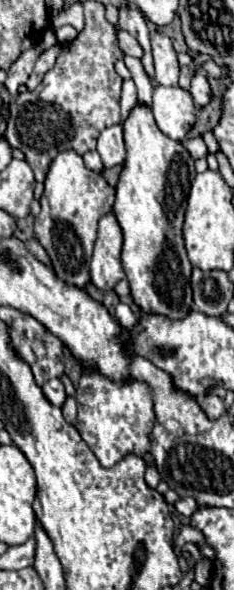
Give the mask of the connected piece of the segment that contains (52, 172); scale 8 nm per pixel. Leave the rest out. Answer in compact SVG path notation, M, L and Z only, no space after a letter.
M75 149L59 151L51 161L45 177L45 191L41 197L41 213L35 217L37 241L51 257L57 277L69 285L83 287L89 283L89 259L97 239L97 223L113 207L115 189L107 185L105 177L87 169L83 157Z

